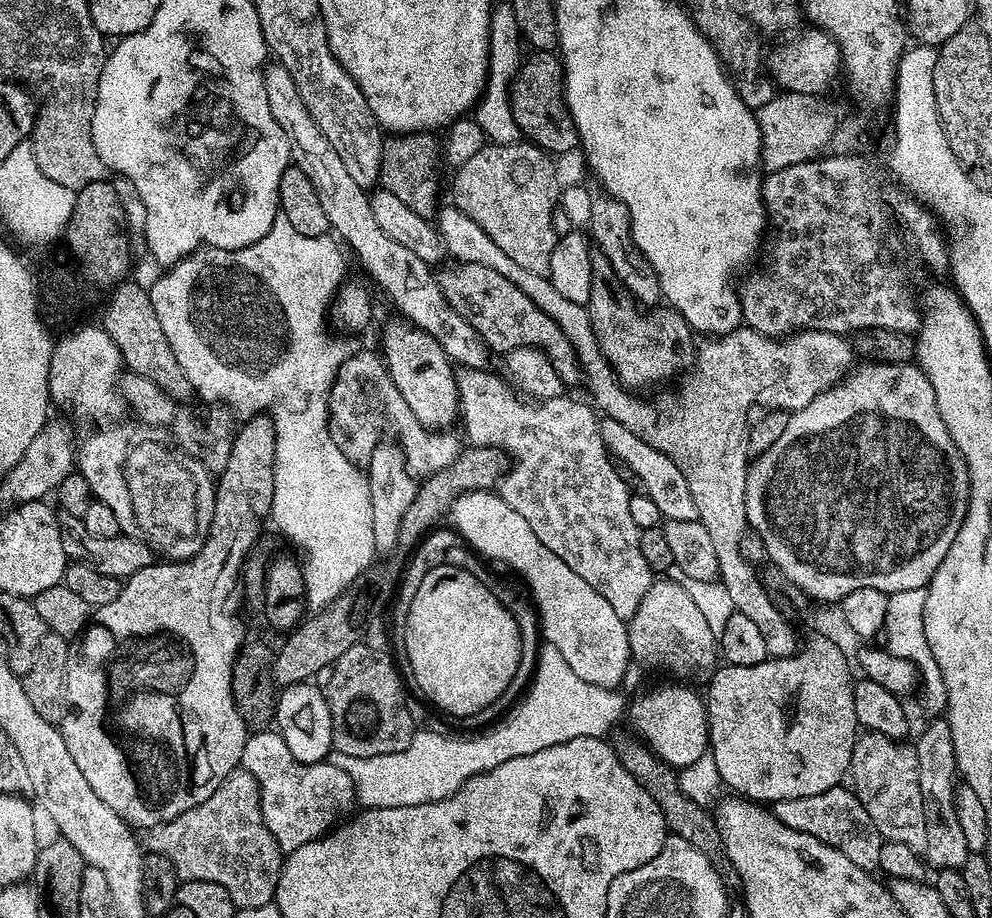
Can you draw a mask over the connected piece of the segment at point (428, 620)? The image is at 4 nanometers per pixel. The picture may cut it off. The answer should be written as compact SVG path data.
M443 564L422 578L416 604L412 604L412 616L408 616L408 656L412 656L412 668L416 668L422 697L455 718L477 714L483 707L490 706L503 694L518 670L520 626L517 617L508 613L507 606L488 586L461 565Z

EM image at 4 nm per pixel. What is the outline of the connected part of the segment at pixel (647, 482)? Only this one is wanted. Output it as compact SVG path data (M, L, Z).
M601 419L600 433L609 453L616 458L621 456L628 463L629 470L644 483L644 488L648 491L653 506L664 515L665 521L686 522L697 519L694 494L690 494L690 486L686 482L682 470L667 454L659 452L654 446L650 446L638 434L626 430L626 426L622 426L622 422L617 420Z

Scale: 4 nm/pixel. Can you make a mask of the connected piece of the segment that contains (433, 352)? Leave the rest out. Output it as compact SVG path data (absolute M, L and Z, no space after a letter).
M407 318L399 319L390 321L384 328L384 352L382 351L382 358L388 365L388 375L391 376L394 386L398 386L402 398L406 398L406 406L410 406L414 418L418 418L418 422L423 428L433 430L451 429L455 420L457 423L460 406L460 387L456 384L454 371L452 372L452 368L454 369L453 361L448 359L447 354L444 353L444 347L429 332L416 327Z

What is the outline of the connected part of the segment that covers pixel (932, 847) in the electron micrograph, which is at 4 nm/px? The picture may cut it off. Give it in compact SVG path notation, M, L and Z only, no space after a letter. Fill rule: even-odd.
M936 718L930 723L926 730L921 734L918 742L915 741L914 747L916 757L919 760L919 786L922 788L923 806L927 814L927 834L926 834L926 860L930 864L936 860L937 864L955 864L957 869L963 869L964 863L968 861L969 850L966 846L966 837L963 835L962 826L958 822L955 807L955 793L960 780L959 762L956 756L956 750L953 742L953 732L948 724L947 719ZM928 760L932 760L932 776L928 776Z

